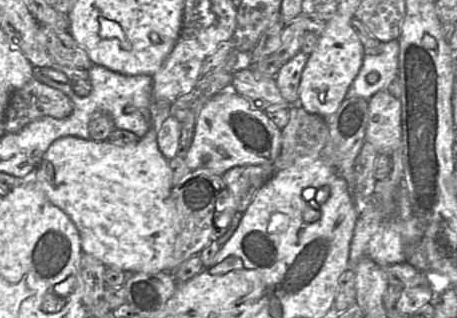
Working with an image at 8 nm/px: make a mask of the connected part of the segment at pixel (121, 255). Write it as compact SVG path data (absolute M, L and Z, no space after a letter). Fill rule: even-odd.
M154 105L151 115L155 117L155 122L151 122L151 126L147 133L141 137L136 143L116 144L109 140L94 141L92 139L82 139L76 136L64 136L55 140L45 151L42 159L35 170L32 172L30 180L39 186L45 193L49 201L65 212L77 227L83 253L89 254L101 261L107 268L120 271L133 271L135 273L156 273L160 271L169 271L172 268L172 255L178 232L178 212L176 202L172 194L173 176L167 160L158 148L157 131L162 122L170 115L170 105Z

